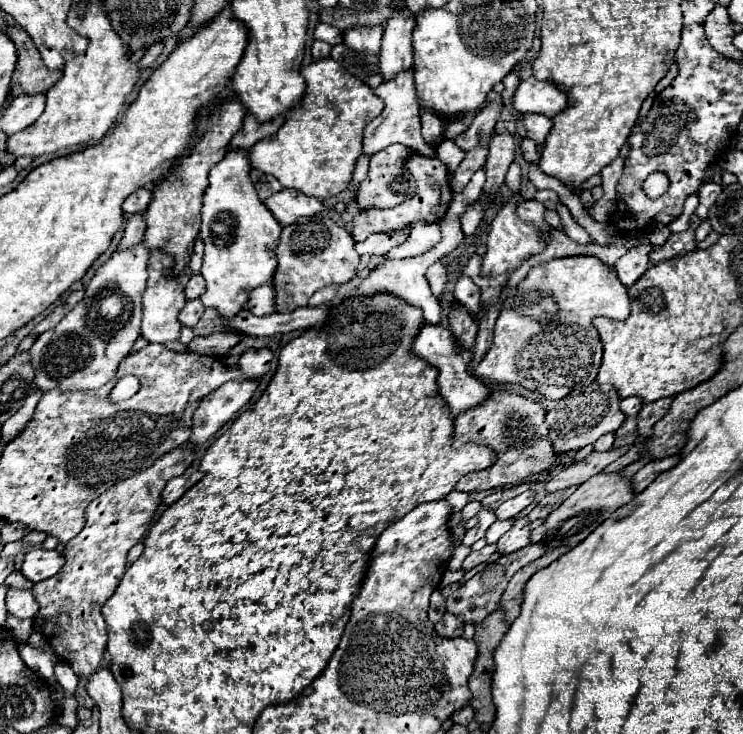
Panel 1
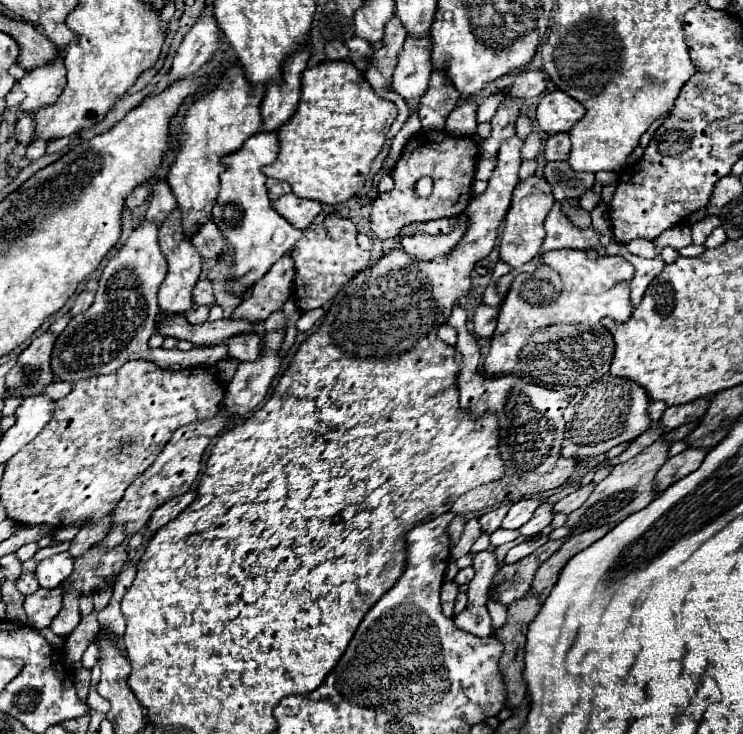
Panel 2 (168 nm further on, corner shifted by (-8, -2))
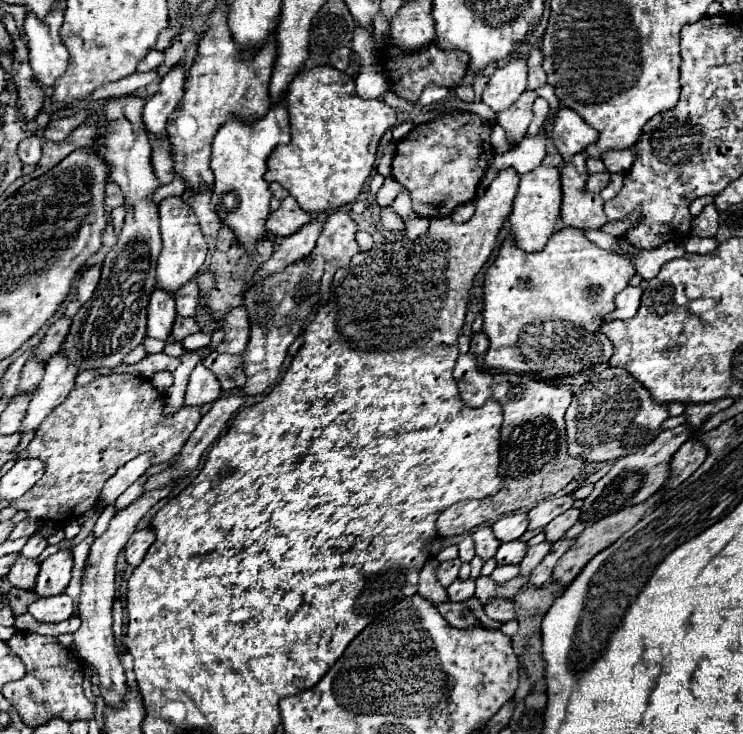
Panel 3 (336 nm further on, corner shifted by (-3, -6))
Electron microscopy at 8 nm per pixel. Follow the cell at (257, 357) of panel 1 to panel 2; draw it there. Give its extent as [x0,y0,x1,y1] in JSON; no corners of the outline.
[227,333,261,361]

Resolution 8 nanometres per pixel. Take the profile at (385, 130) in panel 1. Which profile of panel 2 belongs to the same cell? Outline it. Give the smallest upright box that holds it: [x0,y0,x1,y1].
[391,37,433,117]

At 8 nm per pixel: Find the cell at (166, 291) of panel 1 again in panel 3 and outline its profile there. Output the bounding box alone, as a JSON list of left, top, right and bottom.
[156,197,208,293]

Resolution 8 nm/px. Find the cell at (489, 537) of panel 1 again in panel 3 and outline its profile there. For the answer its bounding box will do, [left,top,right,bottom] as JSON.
[496,541,528,565]

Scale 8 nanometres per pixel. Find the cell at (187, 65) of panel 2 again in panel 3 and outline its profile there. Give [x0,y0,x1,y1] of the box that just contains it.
[144,65,186,135]

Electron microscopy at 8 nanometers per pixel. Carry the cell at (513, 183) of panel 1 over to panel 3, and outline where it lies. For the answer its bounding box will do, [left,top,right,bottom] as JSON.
[528,97,548,135]

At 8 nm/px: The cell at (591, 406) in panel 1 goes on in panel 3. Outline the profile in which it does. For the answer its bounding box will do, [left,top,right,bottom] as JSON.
[566,367,668,463]

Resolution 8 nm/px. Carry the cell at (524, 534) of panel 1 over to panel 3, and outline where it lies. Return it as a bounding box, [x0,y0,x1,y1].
[528,495,574,529]

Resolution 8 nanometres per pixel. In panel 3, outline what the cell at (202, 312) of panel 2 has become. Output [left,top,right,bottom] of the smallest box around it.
[172,317,198,341]

